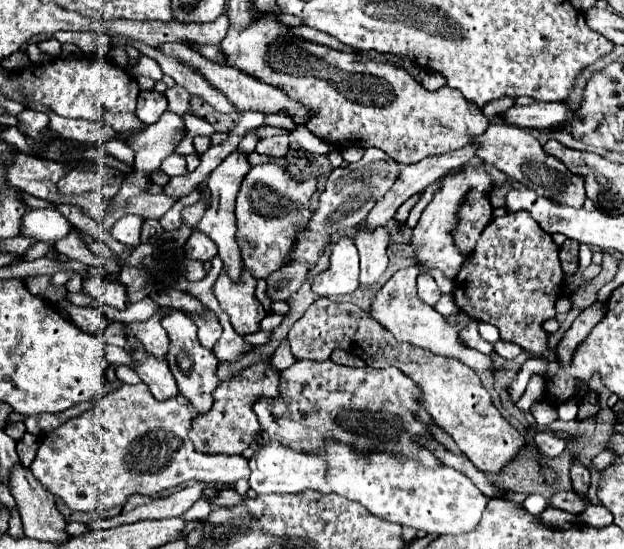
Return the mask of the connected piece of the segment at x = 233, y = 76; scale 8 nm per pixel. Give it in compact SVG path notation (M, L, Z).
M163 44L161 50L163 50L165 54L169 54L169 56L175 56L175 58L179 58L179 60L195 66L195 70L199 70L199 74L203 74L203 76L211 82L211 86L215 86L219 92L227 94L227 98L233 102L233 106L235 106L239 112L245 112L245 110L263 112L263 114L285 112L285 114L291 116L291 120L293 120L297 126L307 124L307 120L313 116L313 112L311 112L307 106L303 106L301 102L291 100L287 94L283 94L283 90L279 90L279 88L275 88L275 86L269 86L269 84L263 84L263 82L259 82L259 80L255 80L255 78L251 78L251 76L247 76L247 74L243 74L243 72L239 72L239 70L229 68L229 66L221 66L221 64L217 64L217 62L209 62L209 60L205 60L201 54L197 54L193 48L187 48L185 44Z

